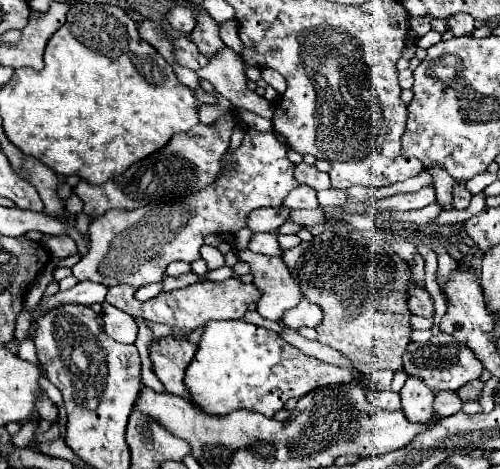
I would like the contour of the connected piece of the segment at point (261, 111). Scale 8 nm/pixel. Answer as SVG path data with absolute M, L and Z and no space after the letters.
M230 47L220 49L210 59L210 63L198 71L198 77L200 81L208 81L222 97L232 103L232 107L248 109L264 119L272 119L274 105L248 89L246 63Z

